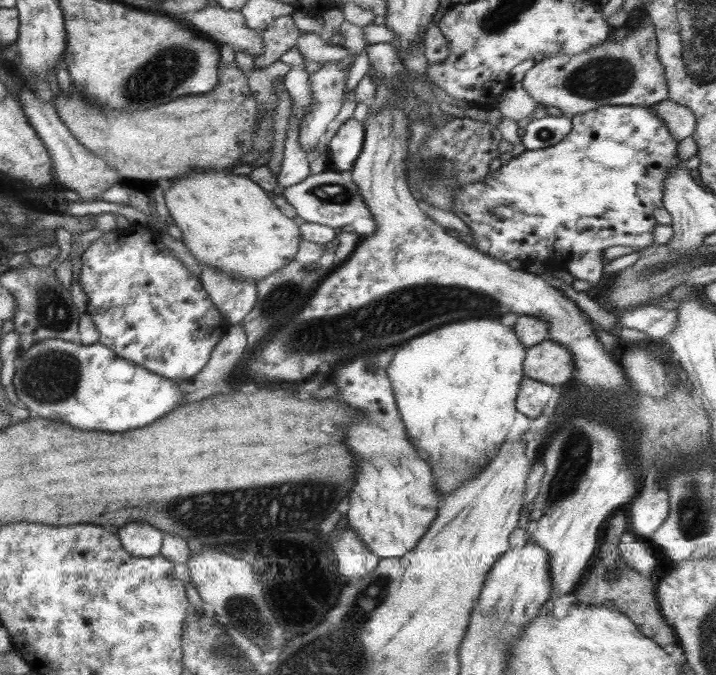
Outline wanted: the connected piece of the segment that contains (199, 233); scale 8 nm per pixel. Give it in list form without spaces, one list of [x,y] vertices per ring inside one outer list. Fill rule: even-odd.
[[[209,170],[191,178],[183,175],[171,183],[162,197],[181,231],[180,242],[193,258],[221,274],[234,274],[257,283],[294,259],[300,230],[291,218],[279,212],[259,185],[245,175],[227,172]]]

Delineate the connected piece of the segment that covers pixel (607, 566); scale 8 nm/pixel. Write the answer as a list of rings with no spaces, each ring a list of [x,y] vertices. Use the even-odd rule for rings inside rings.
[[[617,514],[608,518],[601,531],[601,537],[596,545],[595,552],[589,562],[588,568],[582,579],[571,592],[574,603],[583,603],[595,606],[606,606],[629,617],[637,630],[649,637],[657,646],[664,647],[671,642],[676,642],[673,629],[665,624],[656,601],[653,584],[641,578],[637,572],[627,568],[619,558],[619,537],[627,532],[627,518]]]

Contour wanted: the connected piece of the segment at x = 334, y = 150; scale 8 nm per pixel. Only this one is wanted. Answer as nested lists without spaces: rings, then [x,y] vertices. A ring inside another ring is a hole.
[[[349,117],[341,123],[326,148],[327,168],[339,172],[349,171],[361,150],[363,139],[364,128],[359,121]]]

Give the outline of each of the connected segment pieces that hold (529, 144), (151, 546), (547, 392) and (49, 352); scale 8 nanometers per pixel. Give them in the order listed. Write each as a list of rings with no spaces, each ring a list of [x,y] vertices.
[[[545,115],[543,118],[530,120],[520,136],[520,143],[526,150],[537,150],[557,144],[570,131],[570,117]]]
[[[126,524],[116,534],[125,552],[139,558],[151,558],[160,554],[162,532],[147,524]]]
[[[523,377],[515,399],[515,408],[527,418],[537,418],[553,394],[552,386]]]
[[[41,340],[37,344],[33,343],[31,348],[27,348],[21,356],[18,356],[15,360],[14,373],[12,376],[13,394],[18,397],[18,401],[29,410],[29,412],[35,412],[37,416],[41,418],[47,418],[47,420],[57,420],[61,424],[69,424],[71,428],[77,428],[77,430],[103,430],[103,432],[125,432],[125,430],[133,430],[133,428],[141,428],[141,426],[147,426],[151,420],[159,418],[161,414],[165,414],[167,410],[179,405],[179,401],[182,392],[178,391],[176,387],[177,382],[157,376],[151,371],[145,370],[145,368],[133,365],[128,360],[117,357],[113,354],[110,348],[102,345],[99,342],[83,345],[78,341],[66,341],[66,340]]]

